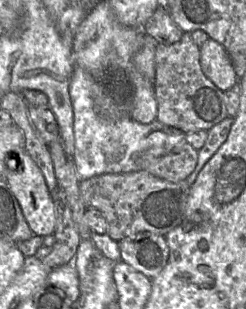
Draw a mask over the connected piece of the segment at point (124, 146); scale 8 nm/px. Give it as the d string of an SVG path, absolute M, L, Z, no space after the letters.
M75 66L70 79L69 93L73 105L74 163L79 182L106 173L140 171L141 155L160 157L169 153L177 144L186 141L181 130L167 126L157 119L149 124L134 121L130 116L105 120L97 114L98 99L108 89L79 66Z

